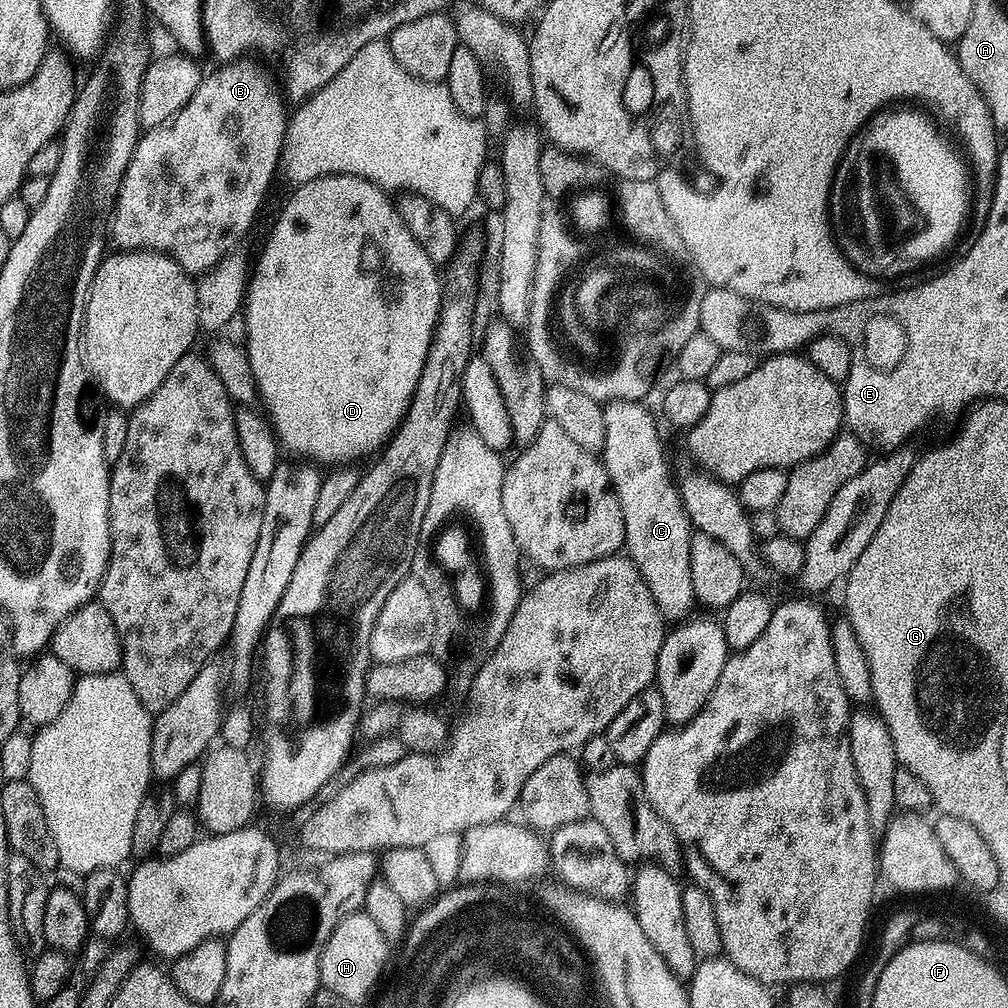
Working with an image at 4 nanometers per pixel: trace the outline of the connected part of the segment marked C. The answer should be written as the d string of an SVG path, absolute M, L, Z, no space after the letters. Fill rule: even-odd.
M614 400L603 405L606 418L606 442L602 449L602 463L608 472L608 482L622 506L624 523L624 548L629 560L638 566L638 574L650 586L650 594L658 606L660 615L668 622L683 622L693 615L698 601L694 594L694 582L690 579L690 542L693 527L682 506L680 489L674 472L668 469L668 456L660 441L660 428L647 408L647 403L634 400Z

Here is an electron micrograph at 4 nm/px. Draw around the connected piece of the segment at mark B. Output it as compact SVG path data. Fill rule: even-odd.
M241 58L231 62L223 63L217 72L212 72L203 77L198 86L198 90L194 94L194 98L190 98L190 102L186 106L182 106L182 110L178 110L178 114L163 124L161 128L147 129L141 135L140 141L136 144L134 154L130 158L130 166L126 170L126 174L120 183L120 193L110 209L110 217L112 216L112 236L110 232L110 240L117 245L120 250L147 250L149 252L164 252L166 255L178 262L178 266L182 266L185 272L189 274L203 274L209 272L224 255L233 251L237 247L236 244L248 231L252 228L252 223L256 220L256 215L260 212L260 207L264 204L264 195L268 192L268 187L272 184L272 175L277 175L278 165L280 162L280 151L284 149L284 132L288 128L289 113L284 112L285 97L282 95L281 89L272 81L272 76L264 68L259 68L255 64L257 61L252 58Z

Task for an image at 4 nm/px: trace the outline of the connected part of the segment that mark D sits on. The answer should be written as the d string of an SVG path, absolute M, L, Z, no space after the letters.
M323 176L295 185L291 191L292 197L281 206L280 213L268 232L268 241L265 242L260 257L257 260L255 257L254 267L247 280L242 321L244 320L244 328L248 331L246 347L250 370L254 370L254 382L260 391L260 400L265 404L263 407L266 409L267 419L285 453L320 466L352 466L357 463L355 460L360 460L363 456L371 457L379 453L404 421L414 390L418 386L418 378L422 374L422 366L426 362L426 354L430 350L432 335L436 333L436 319L440 316L442 276L437 265L426 258L422 246L414 242L414 234L406 230L402 218L396 212L393 197L377 184L371 184L369 180L357 176Z

